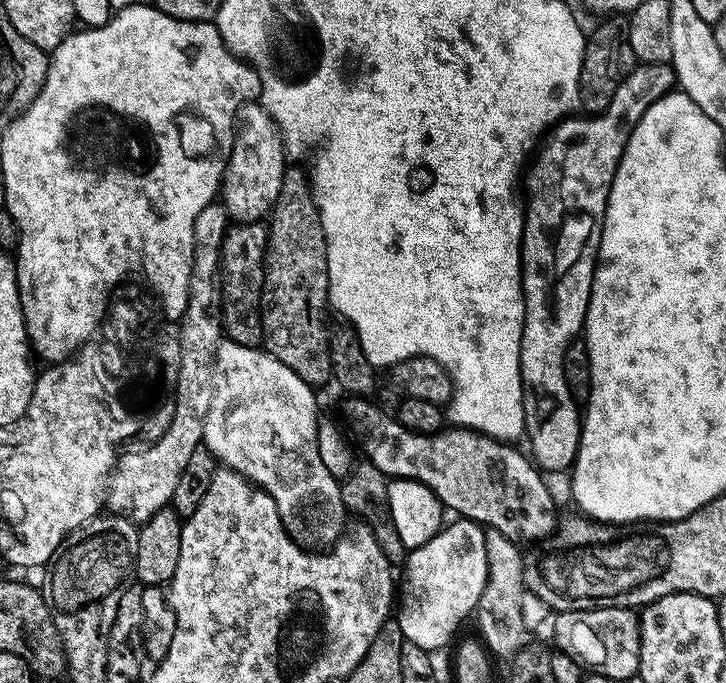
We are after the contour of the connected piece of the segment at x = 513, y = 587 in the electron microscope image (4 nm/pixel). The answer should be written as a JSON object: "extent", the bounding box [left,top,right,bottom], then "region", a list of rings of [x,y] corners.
{"extent":[474,528,530,659],"region":[[[493,528],[485,531],[487,538],[488,582],[479,598],[474,616],[478,618],[479,637],[495,656],[511,659],[530,642],[530,632],[522,616],[524,586],[524,560],[521,547]]]}

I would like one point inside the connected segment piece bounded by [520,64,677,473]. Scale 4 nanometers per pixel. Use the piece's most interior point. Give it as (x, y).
(567, 190)

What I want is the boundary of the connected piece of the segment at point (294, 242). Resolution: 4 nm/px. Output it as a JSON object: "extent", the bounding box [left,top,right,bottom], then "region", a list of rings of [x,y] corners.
{"extent":[260,167,333,386],"region":[[[289,167],[282,178],[282,190],[270,213],[268,230],[268,255],[264,257],[264,293],[260,299],[260,310],[264,313],[264,351],[278,362],[290,366],[302,382],[319,386],[333,379],[331,362],[330,327],[328,328],[328,259],[326,238],[322,230],[320,207],[312,195],[309,173],[300,168]]]}

